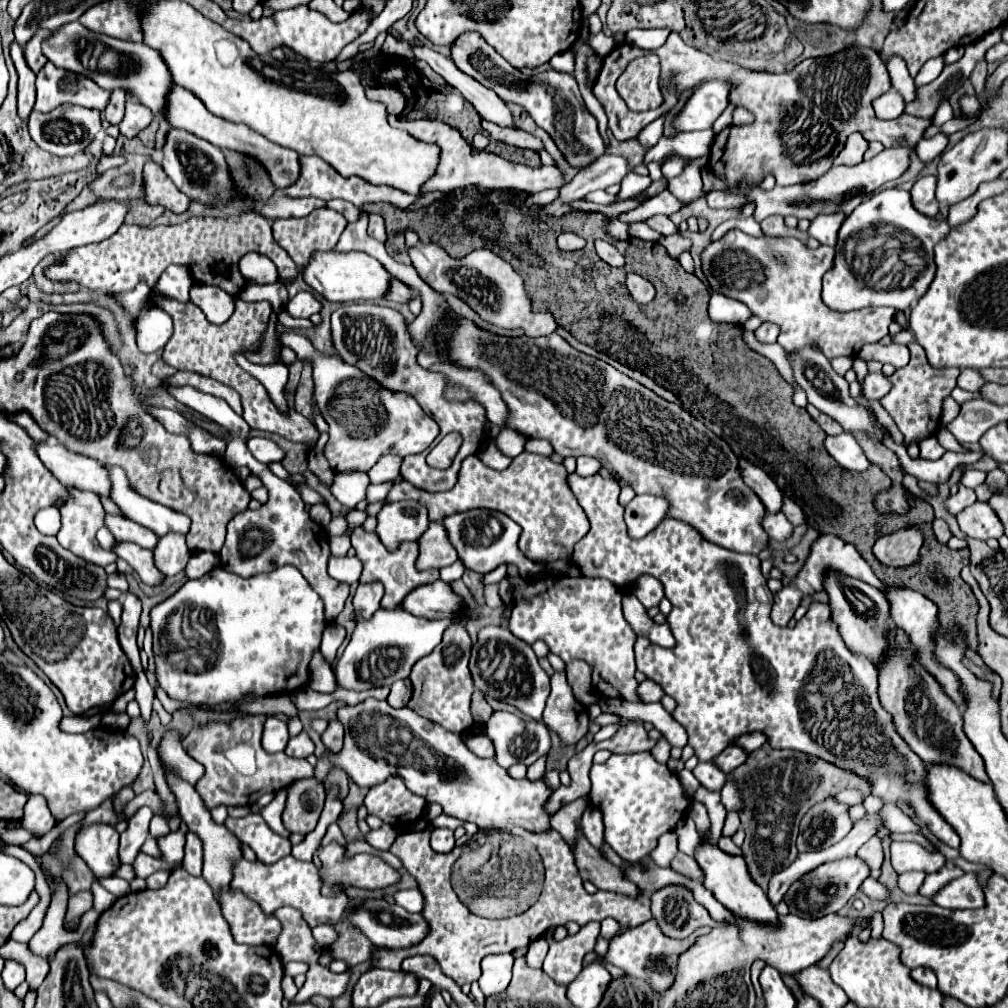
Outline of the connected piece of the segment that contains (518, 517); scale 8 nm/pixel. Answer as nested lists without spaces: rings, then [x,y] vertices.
[[[526,451],[514,457],[510,467],[504,471],[494,471],[476,457],[468,457],[462,463],[460,479],[452,491],[428,495],[428,491],[416,491],[416,487],[412,487],[408,481],[402,481],[390,489],[390,493],[386,495],[386,503],[414,499],[428,509],[430,521],[442,521],[452,513],[462,513],[476,507],[502,511],[522,527],[518,547],[530,561],[552,563],[562,559],[570,563],[574,545],[586,535],[590,524],[578,499],[568,489],[566,477],[568,475],[564,465]]]

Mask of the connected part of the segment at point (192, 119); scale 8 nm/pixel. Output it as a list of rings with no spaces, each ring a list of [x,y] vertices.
[[[174,85],[170,87],[168,91],[168,97],[166,97],[166,105],[164,105],[164,123],[170,125],[170,127],[176,127],[176,129],[186,129],[194,135],[198,135],[200,139],[206,139],[210,141],[212,145],[220,147],[220,149],[232,149],[232,151],[240,151],[240,153],[248,153],[256,159],[260,159],[260,163],[264,163],[264,167],[268,169],[272,181],[276,181],[276,187],[278,189],[284,189],[288,187],[290,183],[294,183],[300,175],[300,165],[298,165],[298,153],[292,151],[292,149],[284,149],[276,143],[270,143],[266,137],[262,137],[260,133],[252,131],[248,125],[244,123],[232,123],[232,121],[226,121],[222,117],[216,117],[212,115],[204,103],[200,103],[200,99],[196,99],[196,95],[192,95],[190,91],[186,91],[184,87],[180,85]]]

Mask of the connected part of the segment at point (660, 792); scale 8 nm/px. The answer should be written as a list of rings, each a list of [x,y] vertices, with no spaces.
[[[648,751],[612,755],[602,765],[594,763],[590,779],[590,801],[604,817],[604,839],[626,861],[648,857],[658,845],[658,837],[674,831],[676,823],[690,807],[690,799],[684,797],[678,775],[674,775],[664,763],[658,763]]]

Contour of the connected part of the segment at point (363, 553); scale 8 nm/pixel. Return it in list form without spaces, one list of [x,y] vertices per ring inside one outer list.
[[[362,527],[354,529],[352,533],[352,547],[356,549],[356,557],[362,561],[364,571],[360,581],[370,581],[370,579],[380,579],[380,583],[384,583],[384,597],[382,597],[382,607],[388,609],[398,609],[400,607],[400,599],[404,599],[404,595],[408,595],[408,591],[412,591],[412,587],[418,585],[426,585],[438,579],[438,569],[426,569],[426,571],[418,571],[416,569],[416,559],[418,559],[418,541],[412,543],[404,543],[404,547],[400,547],[400,551],[390,553],[386,551],[386,547],[380,543],[380,539],[376,539],[374,533],[366,533]]]

